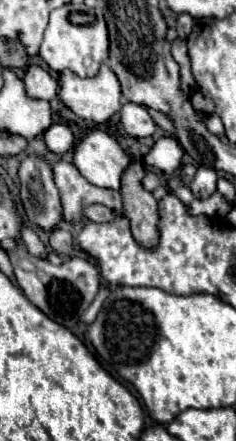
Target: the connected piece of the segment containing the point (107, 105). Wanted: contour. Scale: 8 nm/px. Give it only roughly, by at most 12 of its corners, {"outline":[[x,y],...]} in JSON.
{"outline":[[107,64],[93,78],[59,76],[59,98],[81,120],[101,124],[121,110]]}

